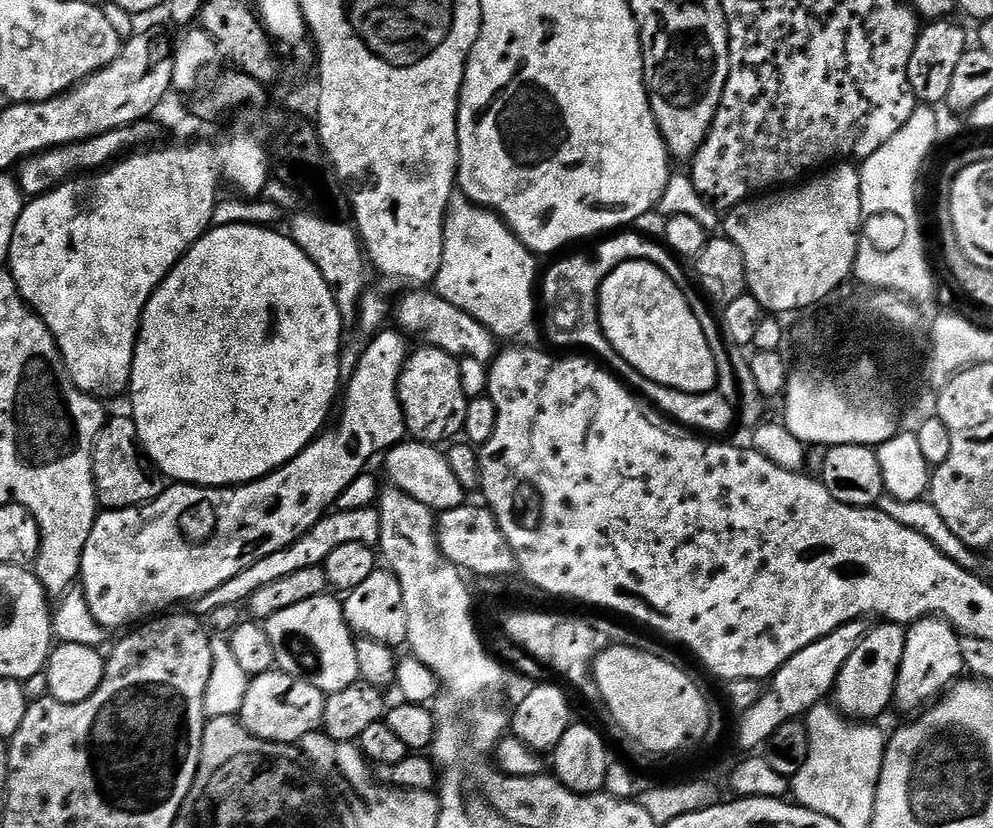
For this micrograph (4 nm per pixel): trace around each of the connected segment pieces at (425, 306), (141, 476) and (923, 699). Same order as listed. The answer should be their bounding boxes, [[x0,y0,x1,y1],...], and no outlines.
[[394,290,498,365],[94,415,166,510],[895,616,965,714]]

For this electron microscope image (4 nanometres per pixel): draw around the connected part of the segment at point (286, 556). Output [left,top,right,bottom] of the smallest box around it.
[190,507,382,618]

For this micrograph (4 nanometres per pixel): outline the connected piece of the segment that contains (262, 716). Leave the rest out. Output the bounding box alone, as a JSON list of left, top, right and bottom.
[239,670,328,745]

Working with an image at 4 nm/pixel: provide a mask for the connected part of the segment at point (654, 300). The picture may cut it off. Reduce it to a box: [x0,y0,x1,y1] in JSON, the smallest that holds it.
[600,260,717,394]

